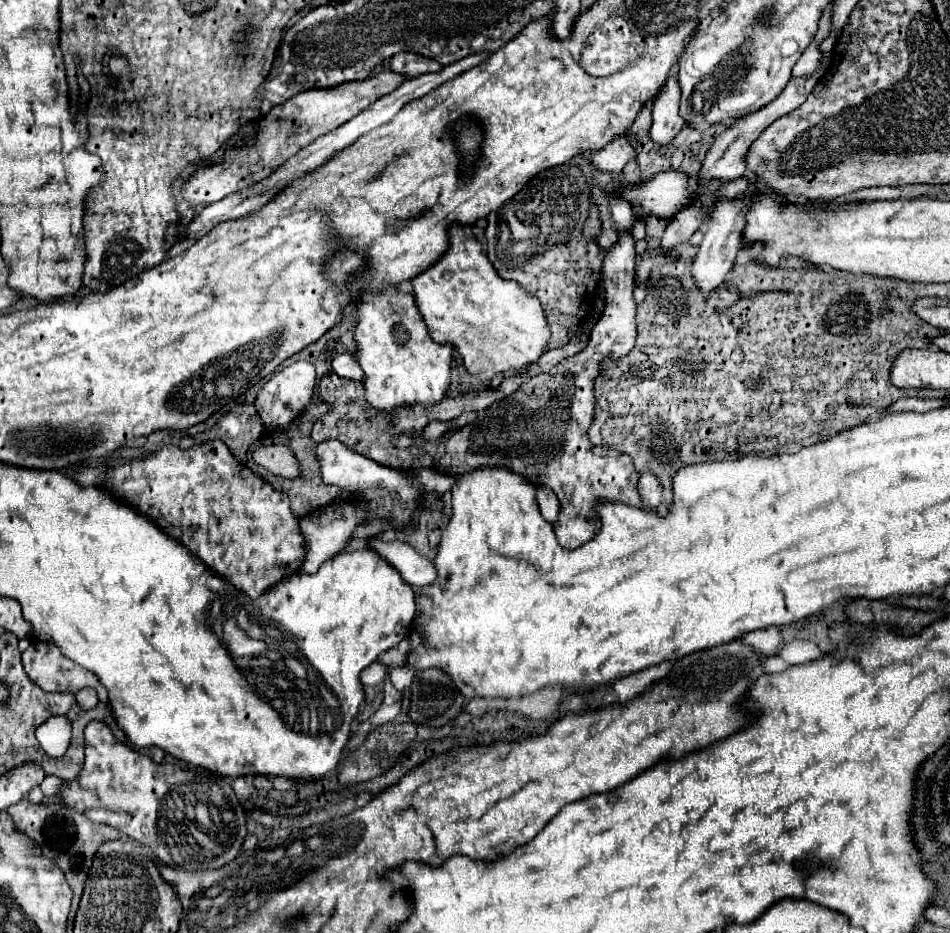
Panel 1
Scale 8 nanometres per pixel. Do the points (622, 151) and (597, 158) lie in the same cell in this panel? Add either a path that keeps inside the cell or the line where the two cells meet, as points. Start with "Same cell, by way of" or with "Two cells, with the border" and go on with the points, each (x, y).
Same cell, by way of (610, 157)

